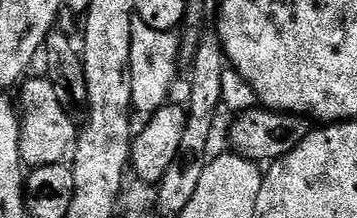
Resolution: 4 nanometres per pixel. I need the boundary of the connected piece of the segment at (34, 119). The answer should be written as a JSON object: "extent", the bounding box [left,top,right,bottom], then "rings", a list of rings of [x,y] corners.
{"extent":[20,78,79,169],"rings":[[[49,78],[29,80],[27,79],[20,88],[20,91],[22,91],[22,104],[20,100],[20,119],[22,122],[20,154],[22,155],[23,165],[29,166],[31,169],[36,169],[40,166],[73,165],[76,158],[76,150],[78,149],[79,125],[74,117],[69,116],[64,110],[61,98],[56,95],[56,86],[52,86]]]}

